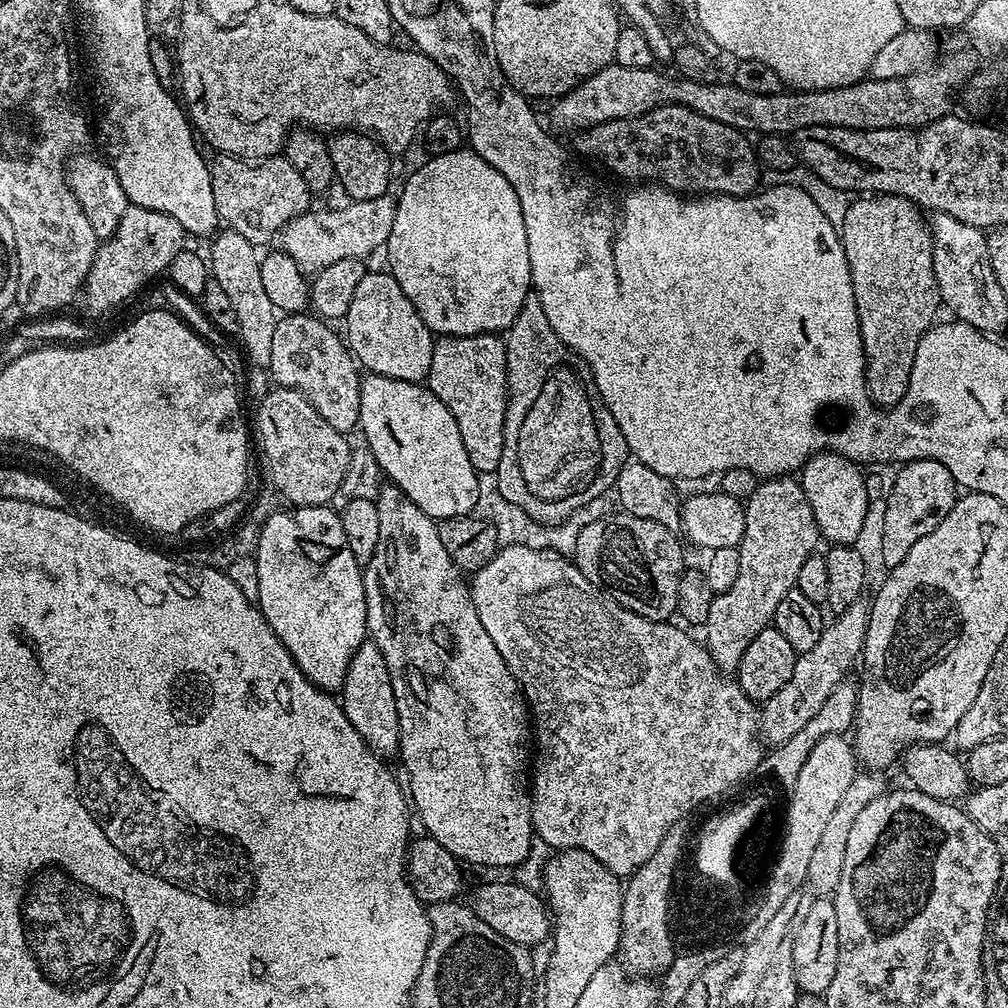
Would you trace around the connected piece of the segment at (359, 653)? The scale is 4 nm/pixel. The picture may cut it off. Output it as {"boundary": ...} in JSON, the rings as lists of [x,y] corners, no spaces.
{"boundary":[[[365,642],[350,658],[344,685],[338,690],[338,699],[344,708],[350,726],[362,734],[366,746],[381,758],[395,757],[400,750],[398,706],[394,706],[394,686],[390,682],[390,670],[386,670],[386,658],[375,642]]]}

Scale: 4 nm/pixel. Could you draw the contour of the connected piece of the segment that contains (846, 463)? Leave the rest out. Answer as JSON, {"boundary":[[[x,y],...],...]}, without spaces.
{"boundary":[[[813,452],[798,470],[798,479],[814,510],[814,522],[829,545],[857,543],[868,520],[868,488],[864,485],[861,465],[837,452]]]}

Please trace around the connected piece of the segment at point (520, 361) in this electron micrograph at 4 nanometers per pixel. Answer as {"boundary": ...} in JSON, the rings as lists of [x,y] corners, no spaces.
{"boundary":[[[529,294],[518,310],[518,318],[503,337],[508,375],[508,409],[504,419],[502,462],[496,467],[498,490],[506,502],[514,502],[539,524],[560,524],[572,512],[586,507],[590,501],[605,495],[615,485],[630,453],[618,422],[598,394],[598,386],[588,363],[554,334],[554,326],[546,322],[546,310],[535,294]]]}

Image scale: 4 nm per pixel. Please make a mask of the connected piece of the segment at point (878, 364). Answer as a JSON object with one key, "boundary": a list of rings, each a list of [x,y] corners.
{"boundary":[[[864,194],[849,203],[845,216],[838,223],[840,241],[850,266],[860,341],[864,347],[864,385],[872,403],[877,406],[897,404],[906,394],[918,342],[937,319],[936,308],[941,307],[934,262],[931,260],[932,235],[924,216],[925,213],[911,200],[901,196]]]}

